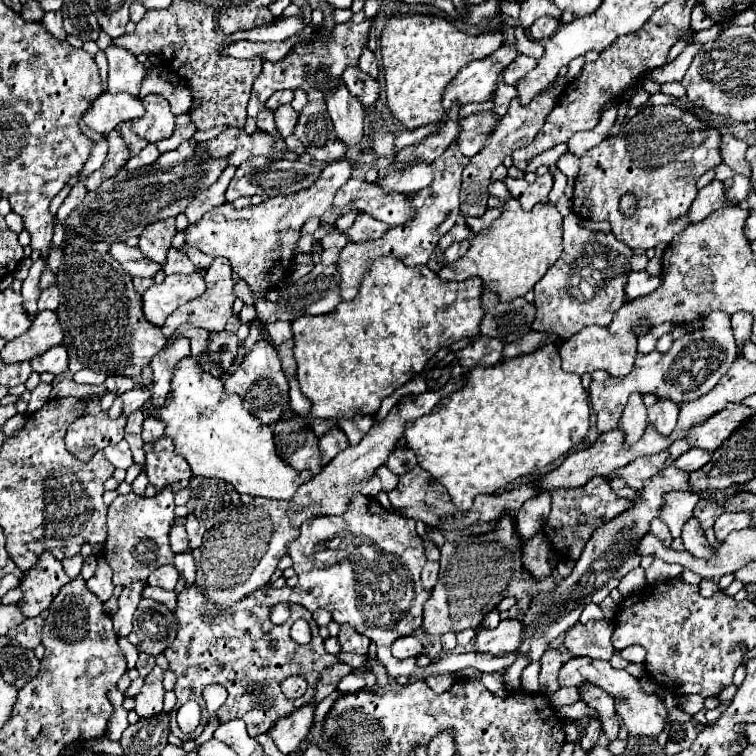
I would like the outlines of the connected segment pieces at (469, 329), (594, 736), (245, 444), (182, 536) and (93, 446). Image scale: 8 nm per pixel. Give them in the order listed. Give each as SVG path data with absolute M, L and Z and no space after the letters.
M378 258L370 264L370 268L364 272L362 276L362 286L358 290L358 296L351 301L342 301L338 306L330 312L330 314L322 314L322 316L302 316L298 320L292 322L294 328L294 358L298 364L298 382L300 388L304 392L304 396L312 402L312 416L322 418L322 420L338 420L338 418L354 418L356 414L368 414L374 416L382 404L382 400L386 396L390 396L396 388L400 388L402 384L406 384L408 380L416 378L428 364L428 360L442 348L442 346L450 346L452 342L464 340L464 338L476 338L480 334L480 322L484 316L482 310L482 280L480 278L470 278L464 282L444 282L438 278L436 272L432 272L428 266L416 266L416 268L408 268L406 264L402 264L402 260L398 258Z
M594 714L594 716L590 716L590 720L588 720L586 728L584 728L584 736L580 738L584 752L590 752L592 746L596 746L600 734L602 734L602 722L600 722L600 718Z
M189 356L181 360L174 369L174 376L171 384L174 396L170 396L164 404L164 408L152 408L148 402L144 408L150 416L160 418L166 422L166 436L174 440L176 452L186 458L190 464L194 476L204 478L220 478L236 488L238 494L250 494L250 496L266 496L266 498L278 498L278 500L290 500L298 486L310 480L310 472L298 472L296 468L290 468L276 452L274 444L274 432L268 424L252 416L244 406L242 398L238 394L228 394L224 390L222 378L216 378L208 372L202 372L194 357Z
M172 526L170 530L170 546L172 550L178 552L186 552L188 550L188 536L186 536L186 528L184 526Z
M100 394L88 396L84 400L84 414L72 422L66 432L67 450L83 462L88 462L98 450L118 444L124 438L126 414L110 418L108 412L102 410L100 398Z

